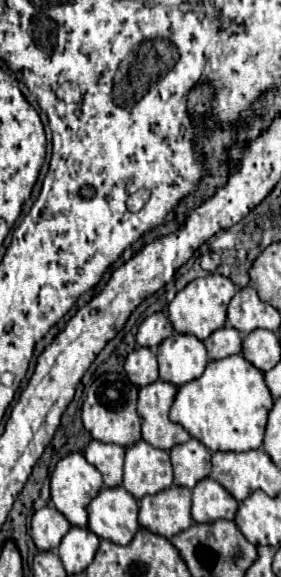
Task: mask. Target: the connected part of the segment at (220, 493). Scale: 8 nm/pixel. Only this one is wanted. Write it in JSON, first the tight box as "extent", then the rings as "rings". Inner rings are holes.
{"extent":[191,477,238,523],"rings":[[[204,477],[192,489],[191,515],[196,523],[210,523],[212,519],[234,519],[238,501],[214,479]]]}

